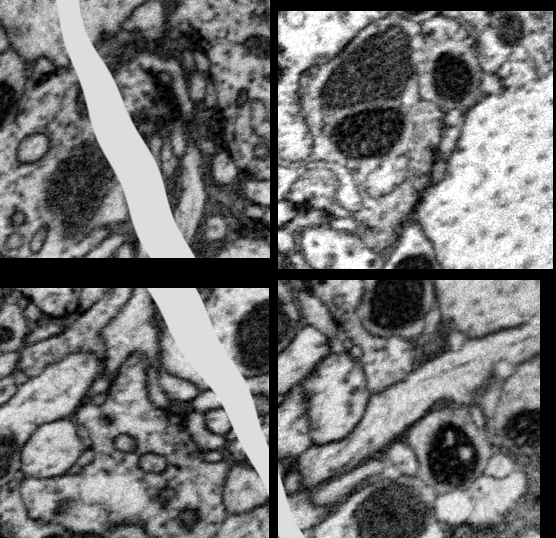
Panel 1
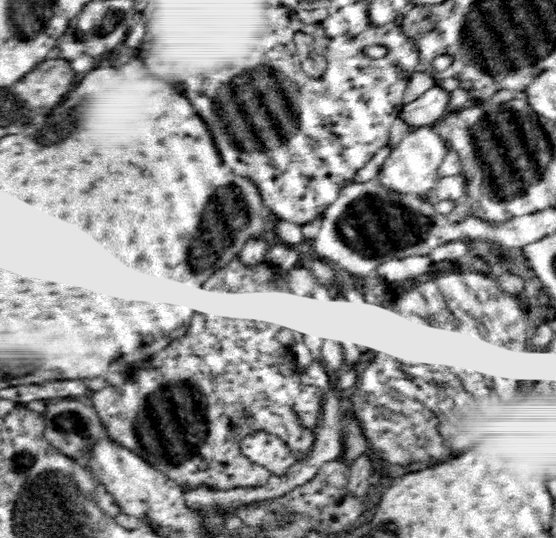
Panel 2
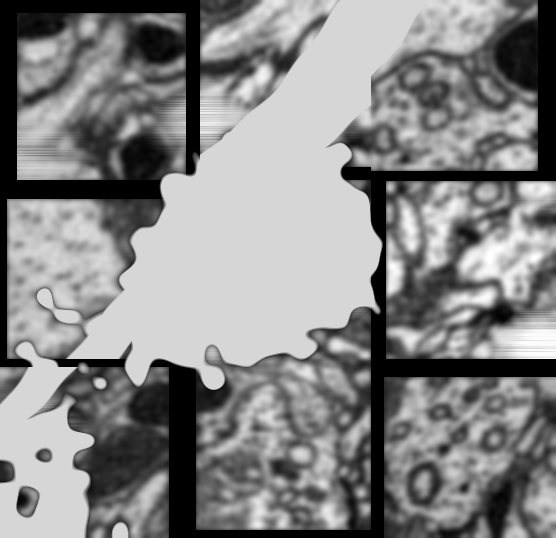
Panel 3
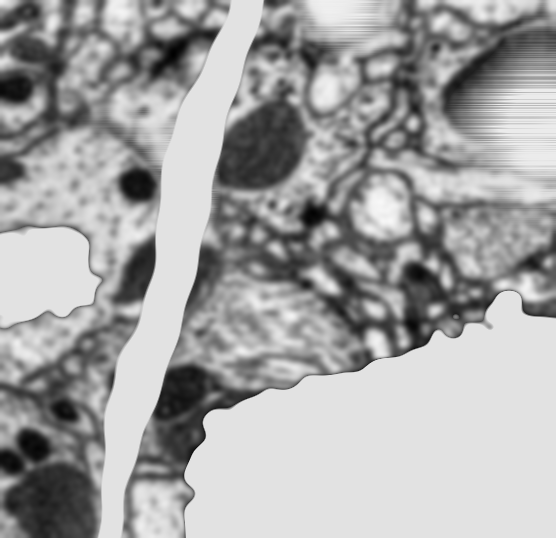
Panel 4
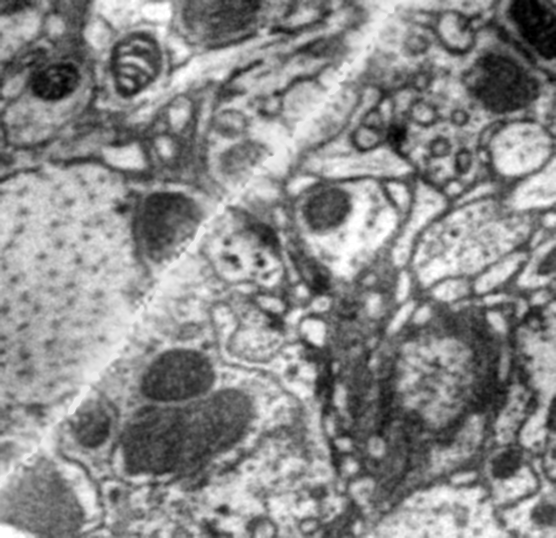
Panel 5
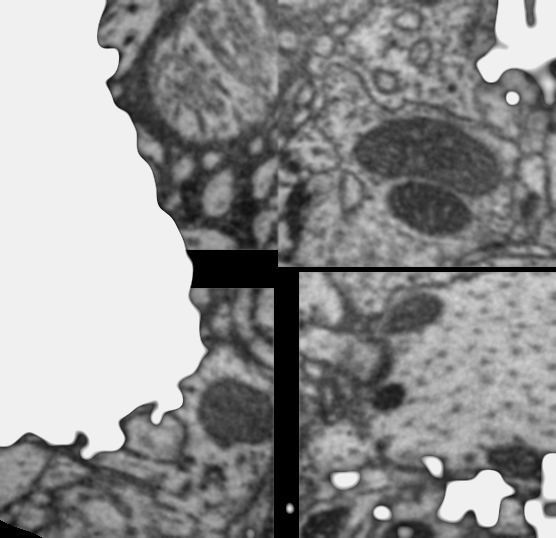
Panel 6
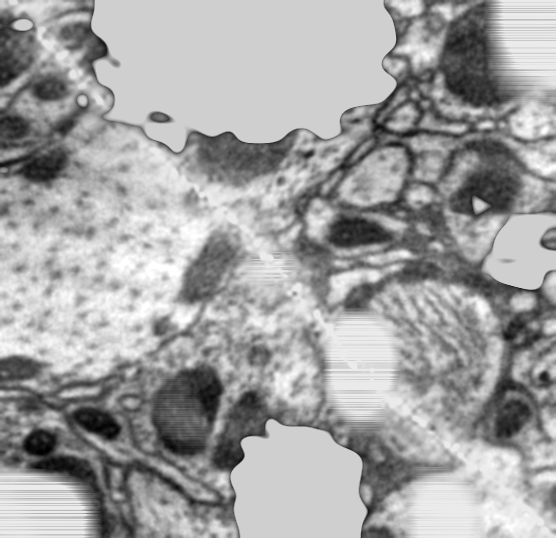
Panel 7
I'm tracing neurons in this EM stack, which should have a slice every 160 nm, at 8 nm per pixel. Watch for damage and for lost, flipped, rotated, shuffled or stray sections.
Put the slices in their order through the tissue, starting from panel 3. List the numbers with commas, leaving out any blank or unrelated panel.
3, 1, 5, 6, 4, 7, 2

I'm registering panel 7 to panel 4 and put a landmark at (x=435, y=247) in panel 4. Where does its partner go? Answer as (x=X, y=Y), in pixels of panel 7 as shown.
(x=404, y=219)

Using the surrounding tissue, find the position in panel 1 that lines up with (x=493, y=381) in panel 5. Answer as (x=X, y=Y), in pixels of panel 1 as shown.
(x=16, y=195)

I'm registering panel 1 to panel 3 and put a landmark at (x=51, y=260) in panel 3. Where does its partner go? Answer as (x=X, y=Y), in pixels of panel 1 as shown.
(x=510, y=235)

